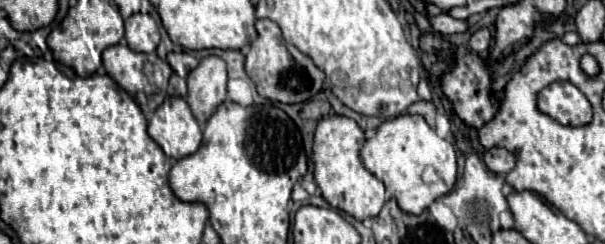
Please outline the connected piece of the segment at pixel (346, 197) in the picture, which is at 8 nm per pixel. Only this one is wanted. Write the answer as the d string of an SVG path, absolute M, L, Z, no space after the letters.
M344 116L322 118L316 126L312 148L312 162L314 162L314 180L320 188L322 198L332 206L338 208L358 220L366 220L370 216L378 216L386 196L384 184L364 168L360 160L360 144L364 142L364 132L360 126Z

